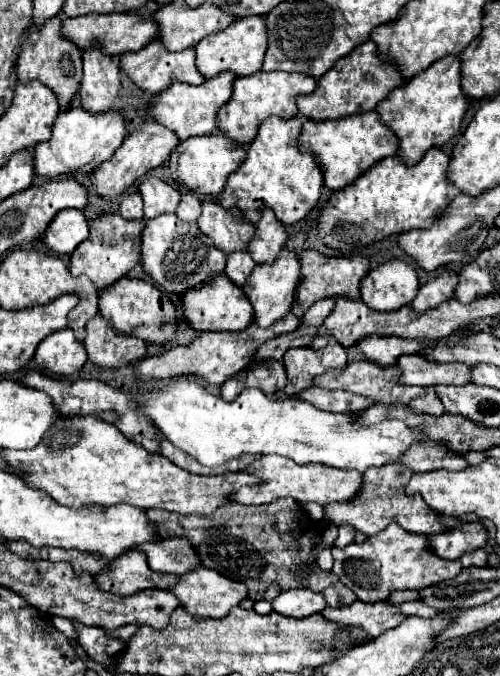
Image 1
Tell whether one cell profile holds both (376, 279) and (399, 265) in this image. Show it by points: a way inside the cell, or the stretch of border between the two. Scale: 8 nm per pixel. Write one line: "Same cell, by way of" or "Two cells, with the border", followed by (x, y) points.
Same cell, by way of (387, 274)

